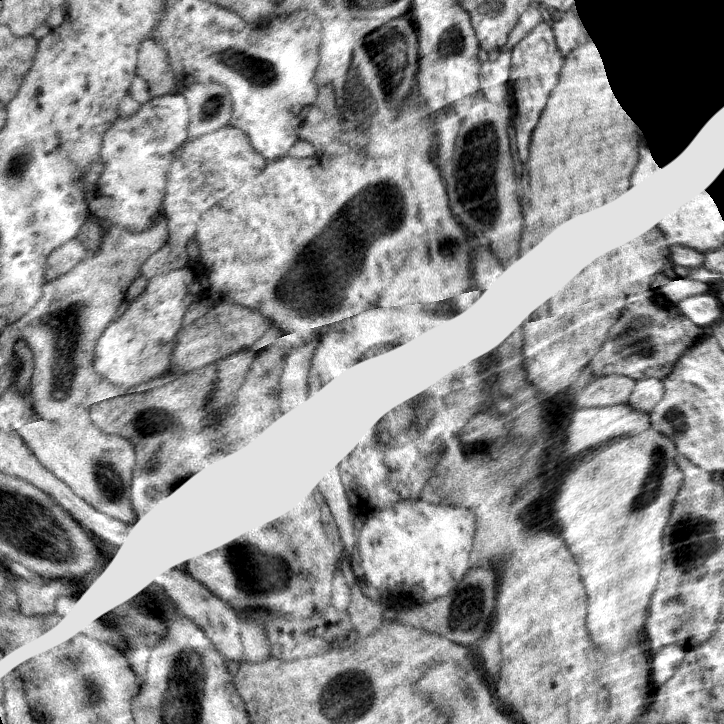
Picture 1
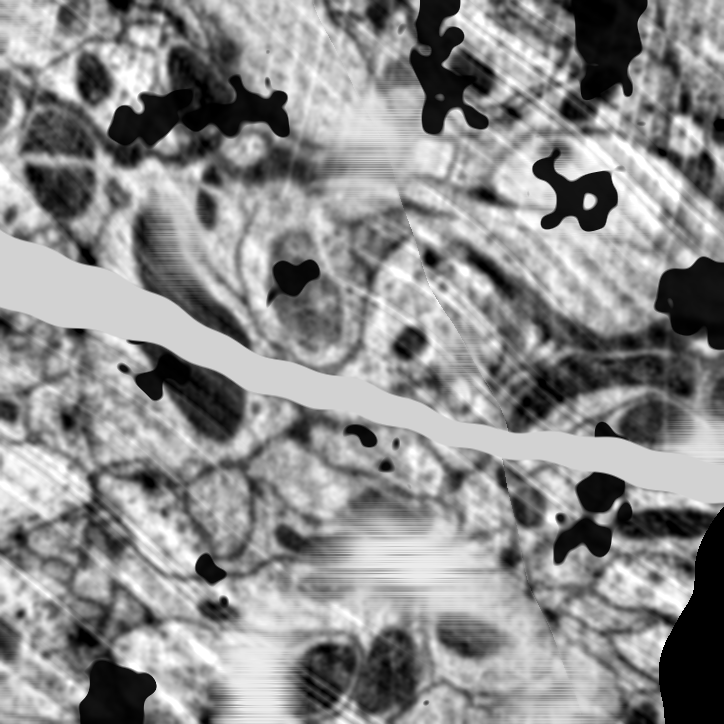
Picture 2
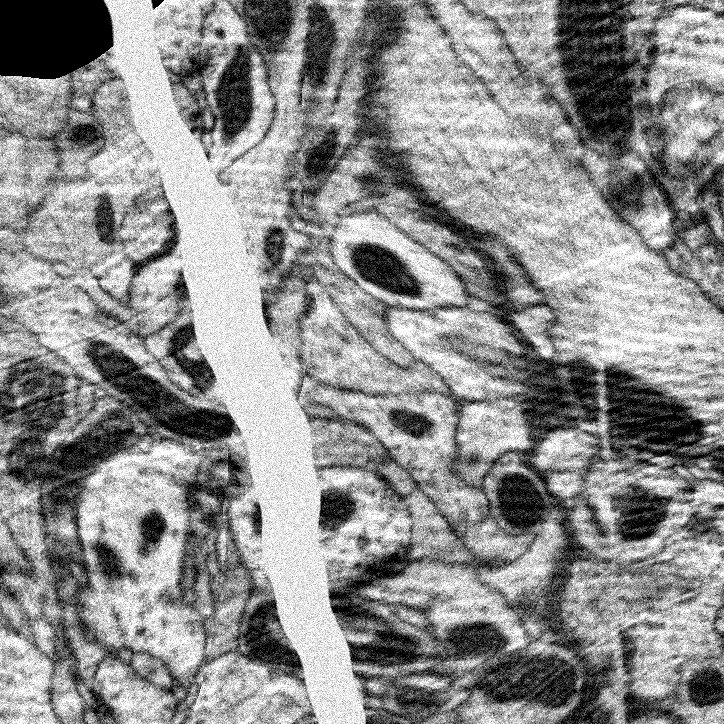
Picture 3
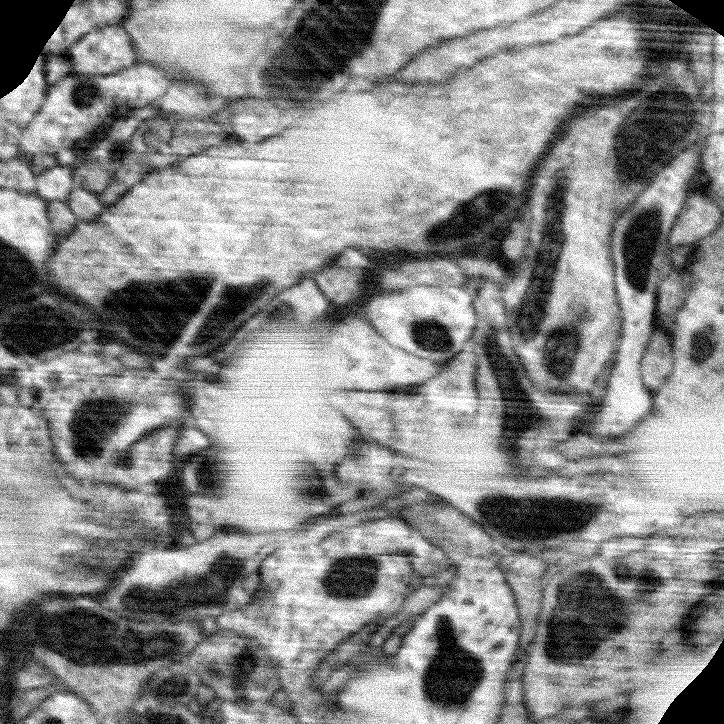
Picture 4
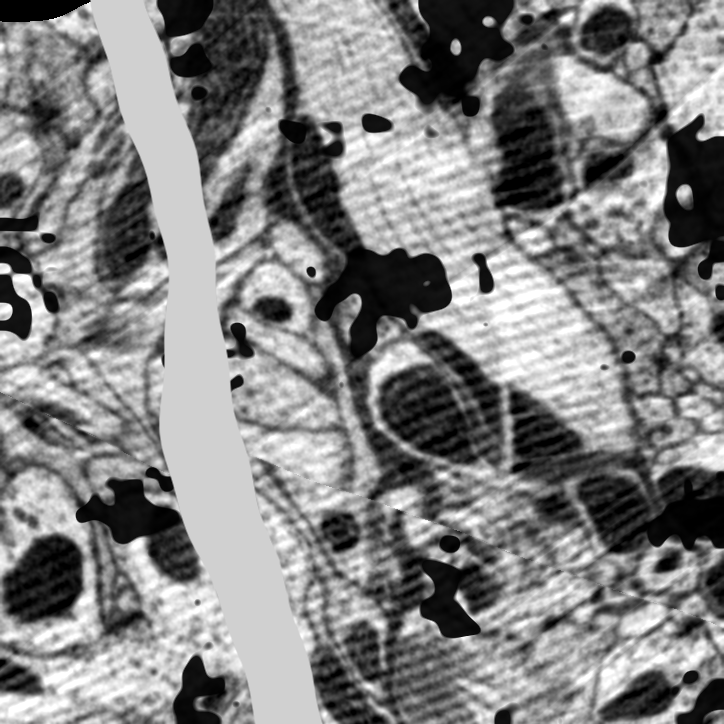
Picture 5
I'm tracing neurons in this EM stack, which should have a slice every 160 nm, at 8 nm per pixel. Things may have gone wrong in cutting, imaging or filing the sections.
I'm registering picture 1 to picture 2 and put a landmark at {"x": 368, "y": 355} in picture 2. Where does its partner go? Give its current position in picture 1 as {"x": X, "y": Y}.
{"x": 353, "y": 522}

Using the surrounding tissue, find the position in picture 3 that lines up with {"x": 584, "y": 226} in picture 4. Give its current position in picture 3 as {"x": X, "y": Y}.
{"x": 280, "y": 136}

